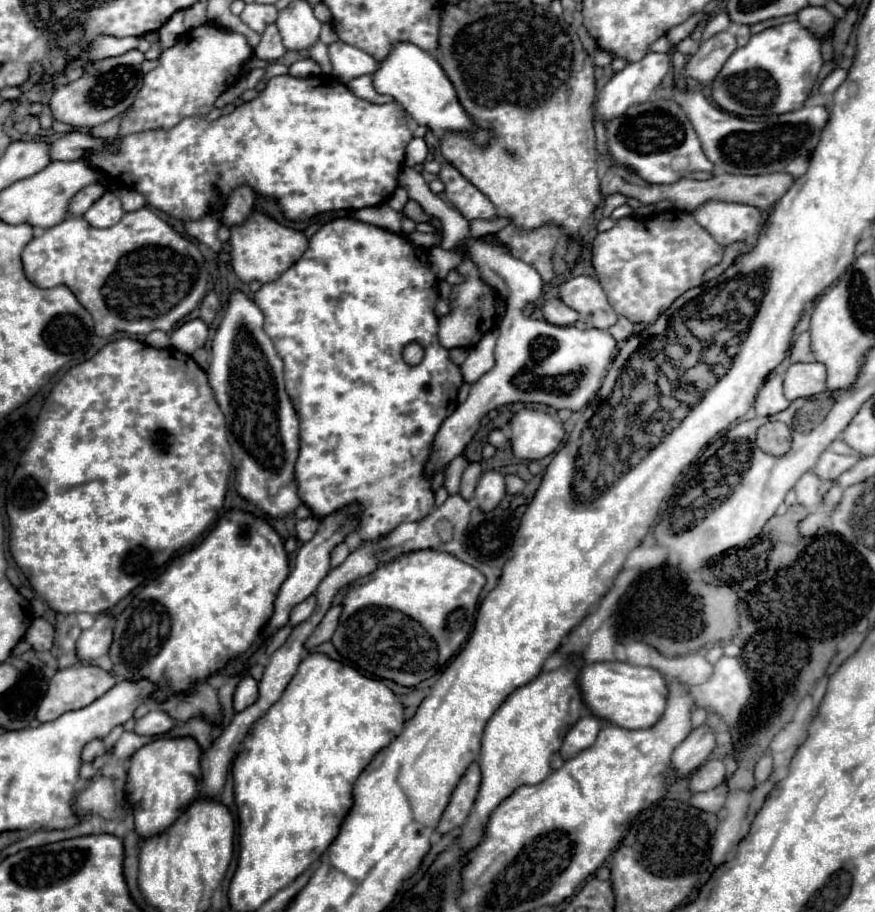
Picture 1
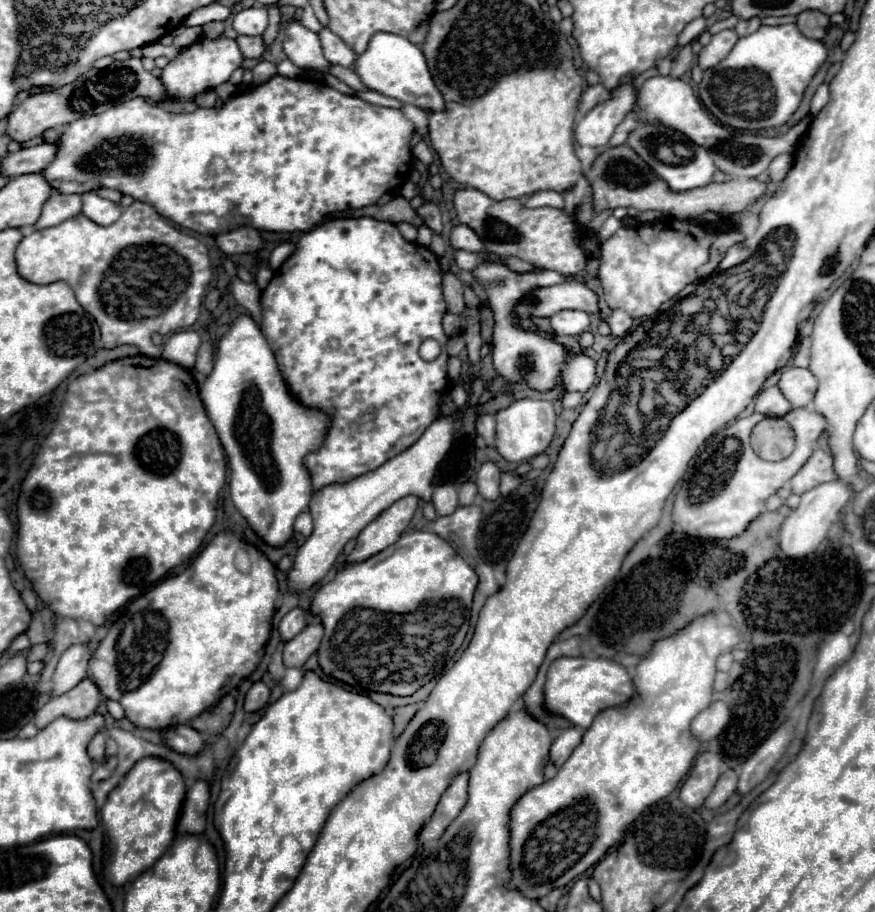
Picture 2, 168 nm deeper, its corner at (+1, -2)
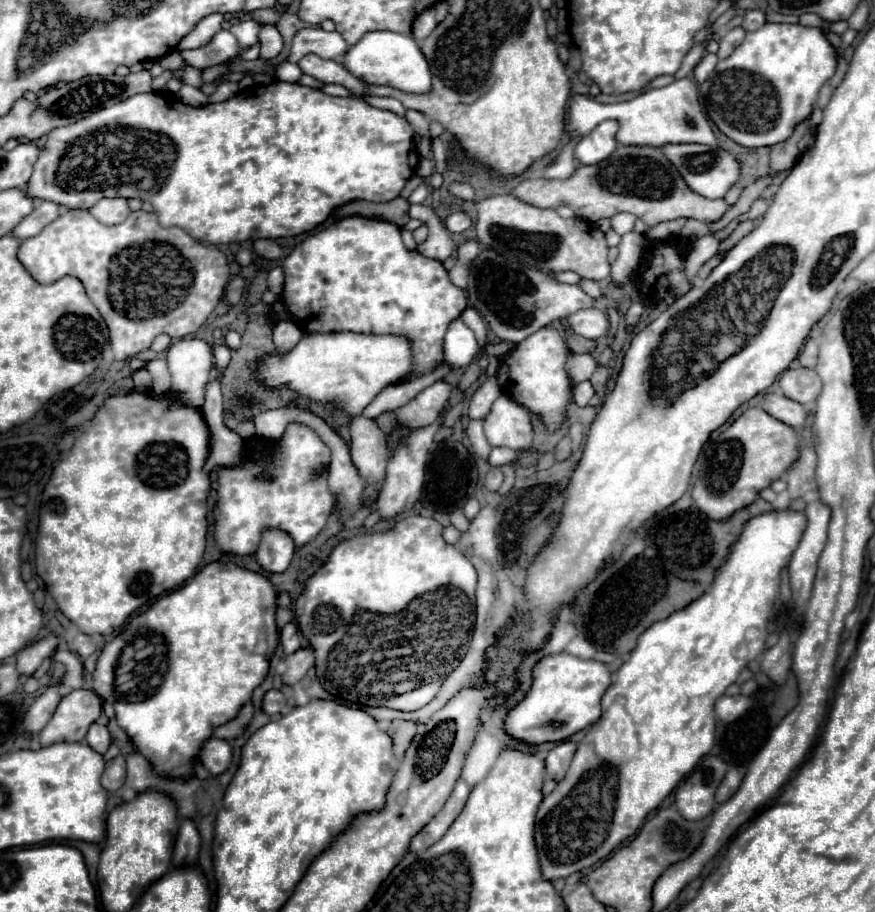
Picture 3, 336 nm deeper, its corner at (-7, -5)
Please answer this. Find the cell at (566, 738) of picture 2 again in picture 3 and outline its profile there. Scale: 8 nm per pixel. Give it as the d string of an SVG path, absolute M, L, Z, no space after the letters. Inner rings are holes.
M560 741L560 743L548 753L548 757L546 757L546 773L548 773L552 779L556 779L556 781L564 779L568 767L570 767L570 763L572 763L572 757L574 757L574 753L576 753L576 747L578 747L578 745L576 745L574 741Z

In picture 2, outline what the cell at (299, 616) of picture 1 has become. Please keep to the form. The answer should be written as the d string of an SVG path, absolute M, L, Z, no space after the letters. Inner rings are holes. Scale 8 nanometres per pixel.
M300 608L290 610L290 612L282 618L282 622L280 622L280 626L278 626L278 632L280 632L282 642L292 640L296 634L300 634L300 632L304 630L304 626L306 626L306 612L300 610Z

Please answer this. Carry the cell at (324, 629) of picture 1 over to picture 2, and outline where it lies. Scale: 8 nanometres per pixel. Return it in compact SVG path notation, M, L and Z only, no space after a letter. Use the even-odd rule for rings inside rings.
M312 622L306 626L296 638L284 644L284 666L286 668L302 668L304 662L318 650L324 636L324 628L320 622Z

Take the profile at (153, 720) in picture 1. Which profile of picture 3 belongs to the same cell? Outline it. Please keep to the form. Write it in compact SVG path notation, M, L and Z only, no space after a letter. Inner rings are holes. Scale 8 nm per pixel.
M210 737L200 753L198 753L198 759L202 761L202 765L212 773L212 775L220 775L228 769L228 763L232 759L232 747L228 741L224 739L216 739L216 737Z

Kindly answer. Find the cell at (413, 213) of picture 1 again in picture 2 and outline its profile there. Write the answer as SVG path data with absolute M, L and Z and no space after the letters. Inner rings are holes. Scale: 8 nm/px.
M396 196L382 206L372 204L368 208L356 210L356 216L372 216L376 220L386 220L386 222L392 222L392 224L398 224L398 222L408 222L408 224L414 224L414 226L422 224L422 218L414 212L410 202L402 196Z

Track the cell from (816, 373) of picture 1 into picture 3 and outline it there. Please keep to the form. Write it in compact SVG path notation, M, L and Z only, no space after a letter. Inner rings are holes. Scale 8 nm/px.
M804 367L784 371L778 383L786 397L790 397L802 405L814 403L822 391L822 381L820 381L818 373L814 369L804 369Z

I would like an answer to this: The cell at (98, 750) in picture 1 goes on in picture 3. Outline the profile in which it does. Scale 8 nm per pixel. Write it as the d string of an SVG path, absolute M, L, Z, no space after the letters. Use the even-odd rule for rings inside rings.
M94 723L94 725L88 729L86 741L88 741L88 745L90 745L94 751L98 751L98 753L104 755L104 753L108 751L108 747L110 747L110 733L108 733L108 729L106 729L104 725Z

